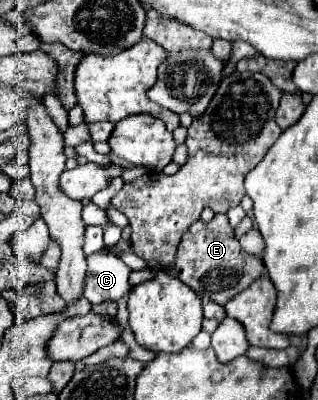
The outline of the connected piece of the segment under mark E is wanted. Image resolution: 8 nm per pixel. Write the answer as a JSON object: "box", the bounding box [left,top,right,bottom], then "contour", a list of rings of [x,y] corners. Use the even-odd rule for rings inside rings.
{"box":[174,213,264,305],"contour":[[[220,213],[220,215],[214,215],[210,223],[194,221],[188,227],[178,247],[174,271],[178,279],[184,281],[200,297],[208,295],[218,305],[224,305],[264,273],[264,263],[260,261],[260,257],[242,251],[234,235],[234,229],[228,223],[228,217]]]}

